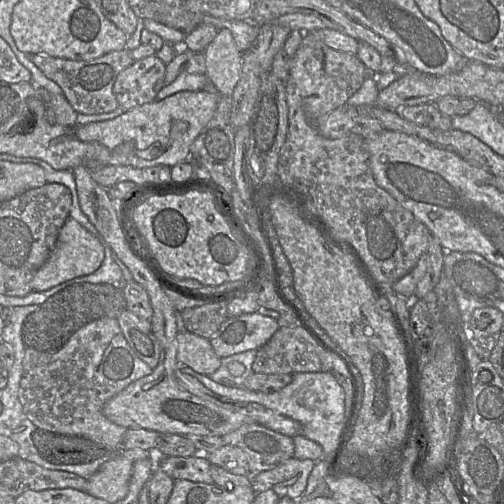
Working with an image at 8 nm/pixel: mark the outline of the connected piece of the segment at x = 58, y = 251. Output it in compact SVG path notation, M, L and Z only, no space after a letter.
M69 216L59 232L52 253L31 281L32 292L42 292L68 280L92 274L103 260L104 248L99 240Z

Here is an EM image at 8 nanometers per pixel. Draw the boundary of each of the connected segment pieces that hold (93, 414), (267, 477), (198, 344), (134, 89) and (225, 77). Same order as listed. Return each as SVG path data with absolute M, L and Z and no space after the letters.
M109 317L85 325L56 352L26 348L22 367L18 396L27 418L38 429L89 438L103 446L108 453L117 453L121 450L122 440L128 429L105 417L102 411L104 404L130 383L149 375L153 370L131 350L117 319Z
M290 458L275 468L258 474L248 473L248 479L256 493L272 489L280 498L288 496L300 499L307 486L308 477L316 461Z
M184 331L176 335L176 341L177 360L180 365L188 366L206 376L220 367L221 358L215 354L209 339Z
M156 55L137 60L122 70L113 85L119 107L130 110L153 102L165 86L165 70L166 64Z
M218 30L214 40L203 51L206 62L206 76L220 95L232 96L242 72L242 52L237 48L231 32Z

